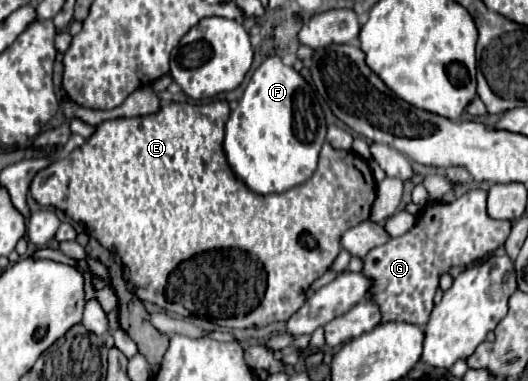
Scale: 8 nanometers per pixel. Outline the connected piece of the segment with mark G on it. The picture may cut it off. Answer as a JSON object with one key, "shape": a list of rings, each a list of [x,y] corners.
{"shape":[[[468,190],[454,202],[428,202],[416,224],[402,236],[376,246],[362,258],[362,274],[372,280],[370,294],[382,310],[384,322],[408,322],[426,326],[434,308],[434,294],[442,274],[452,266],[472,266],[494,254],[512,230],[510,220],[494,220],[486,212],[486,190]]]}

